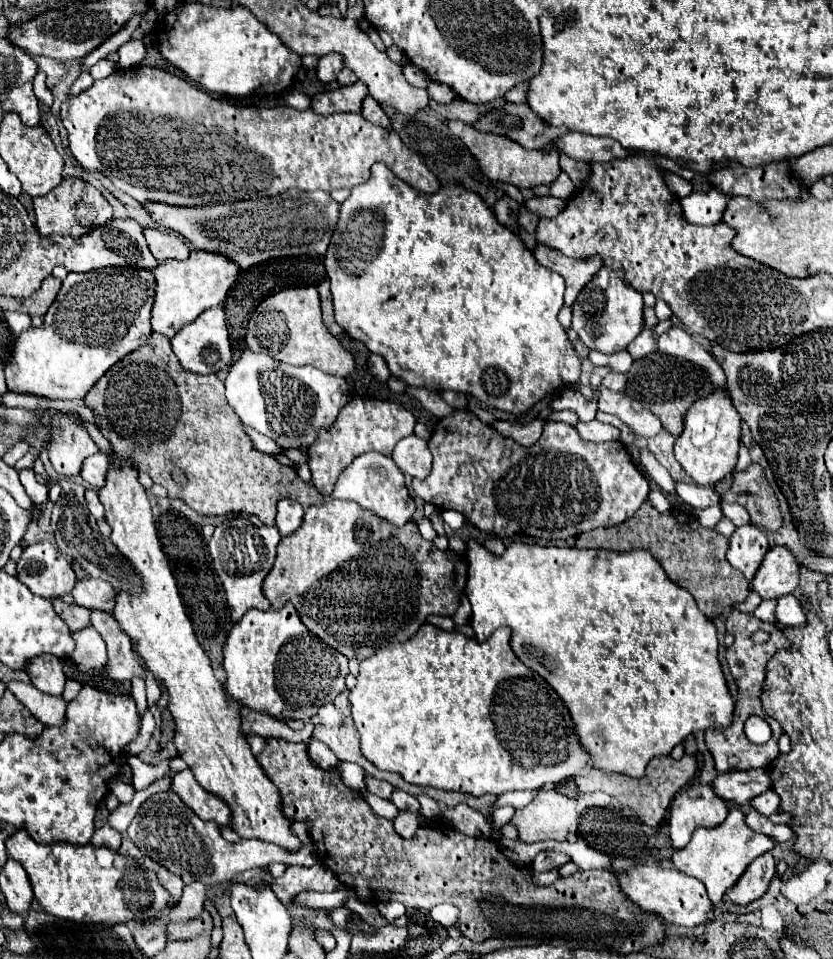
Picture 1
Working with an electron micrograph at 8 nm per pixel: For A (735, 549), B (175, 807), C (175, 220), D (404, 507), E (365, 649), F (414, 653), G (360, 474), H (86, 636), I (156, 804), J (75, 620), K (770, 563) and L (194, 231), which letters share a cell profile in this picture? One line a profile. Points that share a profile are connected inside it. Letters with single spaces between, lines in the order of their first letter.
A
B I
C L
D G
E
F
H
J
K

